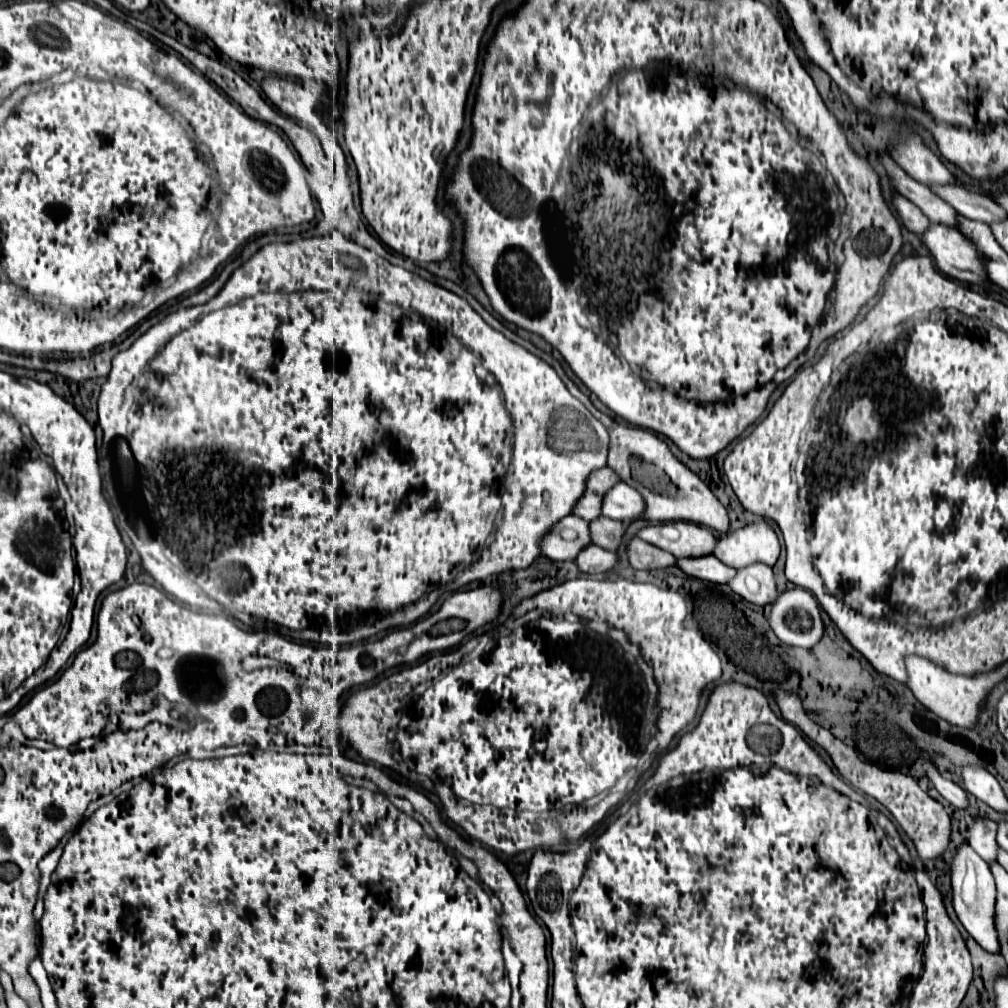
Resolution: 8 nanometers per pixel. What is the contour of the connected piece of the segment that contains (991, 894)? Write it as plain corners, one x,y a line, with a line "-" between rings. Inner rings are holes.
968,843
956,847
956,853
950,861
950,881
952,881
952,905
964,929
978,941
980,947
984,947
990,953
998,953
1000,945
994,929
994,901
996,901
994,877
986,861
980,855
976,855
976,851
972,851

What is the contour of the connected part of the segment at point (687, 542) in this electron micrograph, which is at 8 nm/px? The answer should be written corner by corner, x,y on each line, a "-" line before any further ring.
688,521
648,525
638,529
636,535
664,551
670,551
674,557
698,557
708,555
714,549
712,531

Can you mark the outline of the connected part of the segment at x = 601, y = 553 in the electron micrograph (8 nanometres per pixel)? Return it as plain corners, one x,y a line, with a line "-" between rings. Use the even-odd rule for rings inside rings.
588,545
584,547
584,551
580,551
580,555
576,555
574,563
582,573
594,575
594,573
604,573
612,569
612,565
616,563
616,555
598,545

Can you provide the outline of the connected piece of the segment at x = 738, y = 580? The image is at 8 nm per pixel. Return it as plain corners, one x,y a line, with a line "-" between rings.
752,563
748,567
736,569
736,575
728,583
728,587
746,601
756,603
760,607
772,603
778,597
774,573
764,563

